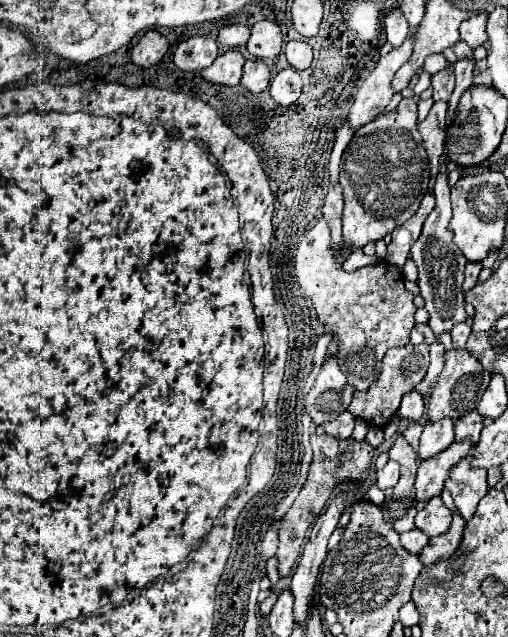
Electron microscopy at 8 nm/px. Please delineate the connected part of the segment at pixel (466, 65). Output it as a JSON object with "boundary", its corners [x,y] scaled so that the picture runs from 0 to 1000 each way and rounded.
{"boundary":[[[906,91],[894,97],[894,119],[898,119],[898,138],[882,157],[882,185],[890,188],[894,185],[894,176],[898,176],[898,166],[902,166],[902,157],[906,151],[913,148],[917,138],[929,135],[929,126],[933,126],[933,91]]]}

